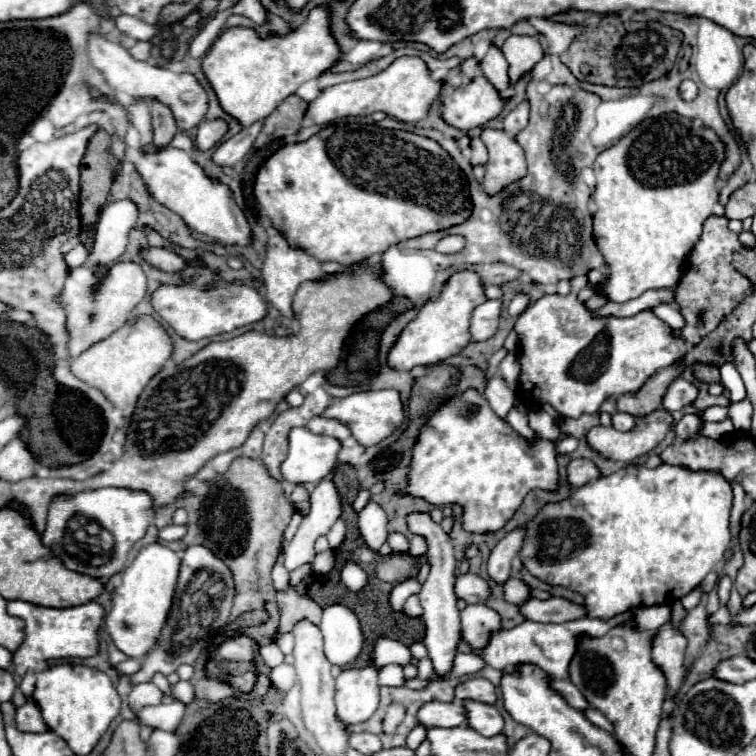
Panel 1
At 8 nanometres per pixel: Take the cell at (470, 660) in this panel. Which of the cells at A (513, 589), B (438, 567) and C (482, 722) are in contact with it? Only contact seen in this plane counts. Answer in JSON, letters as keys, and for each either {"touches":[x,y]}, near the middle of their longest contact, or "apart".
{"A":"apart","B":{"touches":[455,656]},"C":"apart"}

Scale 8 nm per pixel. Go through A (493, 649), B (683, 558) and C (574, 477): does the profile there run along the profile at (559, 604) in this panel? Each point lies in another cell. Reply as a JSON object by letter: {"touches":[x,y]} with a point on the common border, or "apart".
{"A":{"touches":[555,622]},"B":{"touches":[586,608]},"C":"apart"}

